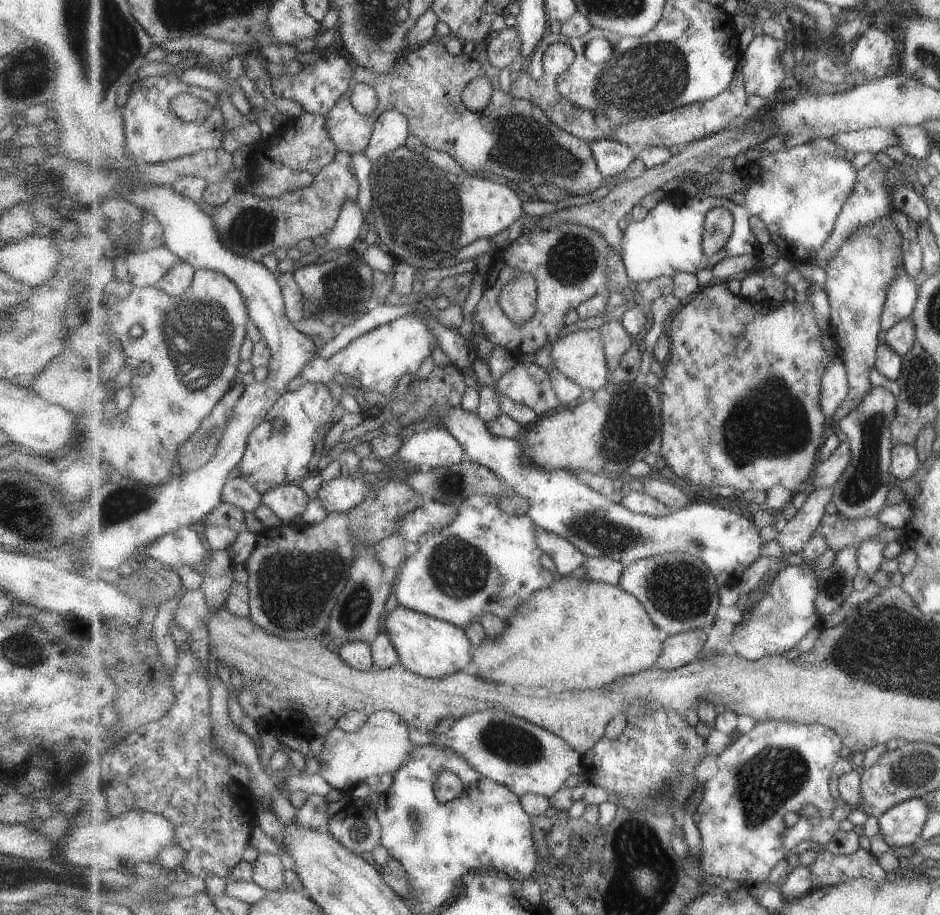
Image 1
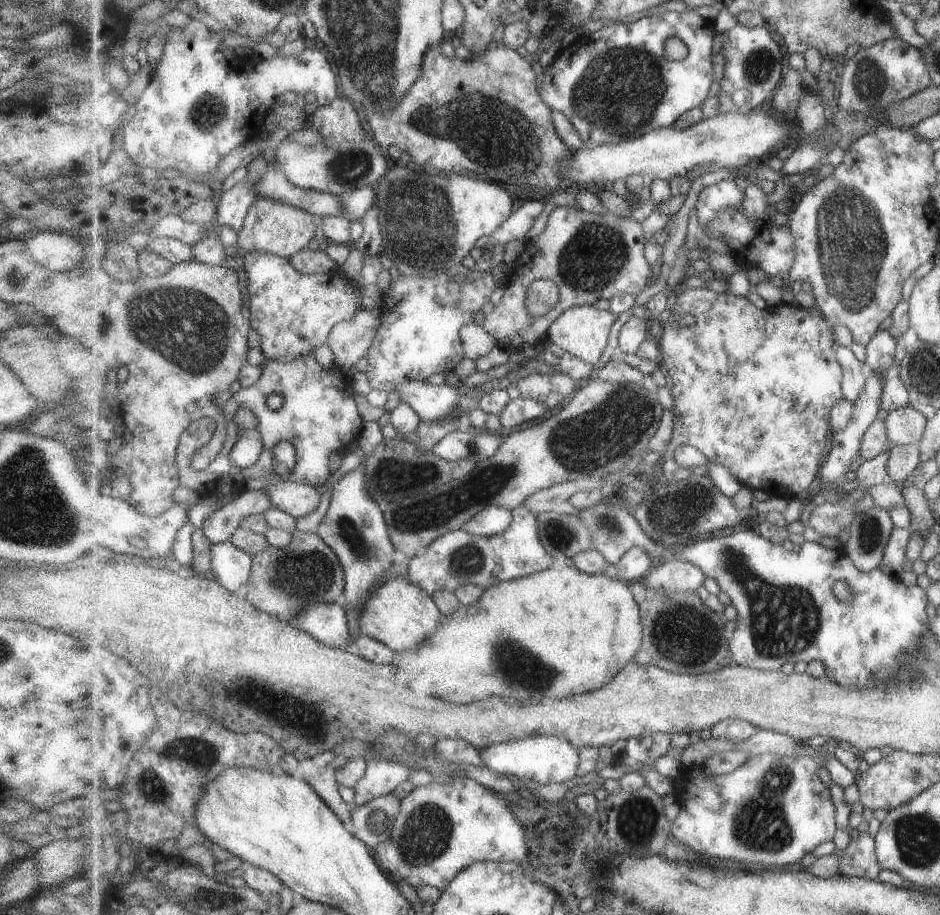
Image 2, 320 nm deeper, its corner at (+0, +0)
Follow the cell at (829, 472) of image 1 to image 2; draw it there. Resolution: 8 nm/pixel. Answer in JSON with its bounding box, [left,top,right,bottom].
[852,419,892,472]

